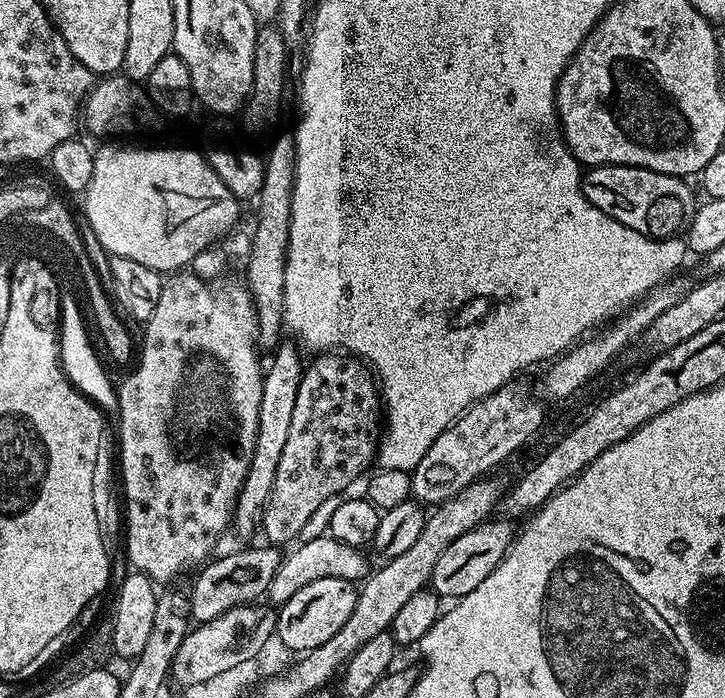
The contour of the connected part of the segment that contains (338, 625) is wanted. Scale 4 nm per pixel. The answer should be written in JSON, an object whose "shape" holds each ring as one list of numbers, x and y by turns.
{"shape":[[322,578,318,582,310,582,310,586,302,586,294,598,279,605,276,618,275,635,295,654,303,654,322,646,322,642,334,638,338,630,342,630,346,618,354,614,354,602,358,588,353,581,342,578]]}

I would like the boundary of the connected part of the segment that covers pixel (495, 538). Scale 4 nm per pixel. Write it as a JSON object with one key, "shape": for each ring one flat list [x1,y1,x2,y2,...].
{"shape":[[500,519,504,520,488,520,485,524,484,521,477,523,474,530,462,534,462,538,454,538,454,542,446,546,446,550,434,565,434,574,430,581,432,591,441,598,447,598,447,596,459,598,470,594,470,590,475,590,479,584,486,582,486,578,490,578,490,574,494,574,494,570,503,562,504,555,512,547,512,541,518,535,517,525,512,525,511,519]]}

